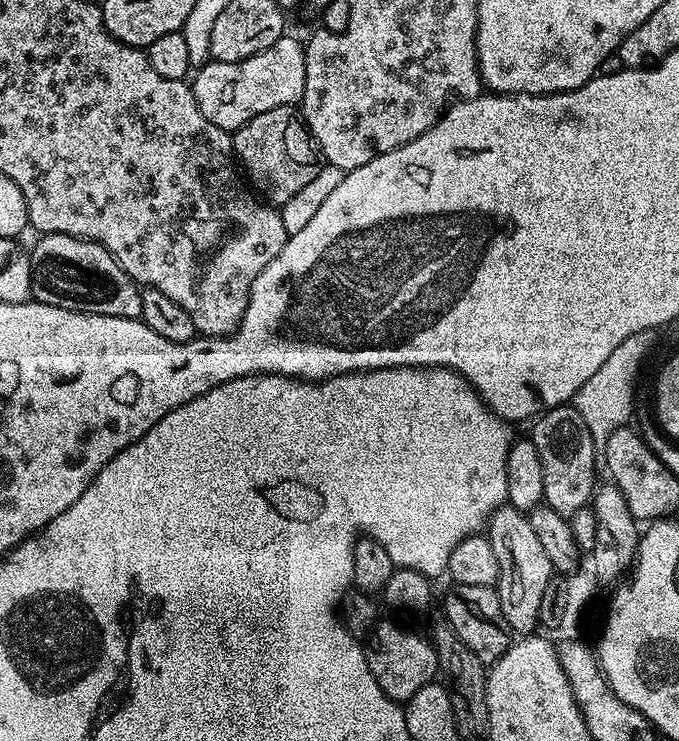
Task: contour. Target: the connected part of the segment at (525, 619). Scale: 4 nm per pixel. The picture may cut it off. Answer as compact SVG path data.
M502 506L493 512L492 519L486 525L486 535L490 546L494 546L495 556L498 557L498 591L506 622L517 637L531 636L540 624L542 594L546 594L546 586L554 579L550 558L538 543L538 537L535 536L527 515L514 507Z

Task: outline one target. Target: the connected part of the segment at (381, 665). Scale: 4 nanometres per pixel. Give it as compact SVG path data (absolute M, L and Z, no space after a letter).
M381 619L371 633L366 651L370 674L382 686L382 690L391 700L407 702L422 690L422 686L433 683L437 679L436 672L441 671L439 654L427 635L419 636L416 632L407 632L399 628L392 620Z

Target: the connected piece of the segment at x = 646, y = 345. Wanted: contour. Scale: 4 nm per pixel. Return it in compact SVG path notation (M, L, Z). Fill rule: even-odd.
M652 329L626 338L626 341L622 342L613 354L610 354L605 365L598 370L597 374L594 374L590 381L586 382L586 385L582 386L578 394L573 397L573 407L582 414L598 450L604 448L614 431L629 423L628 418L632 412L636 390L636 376L642 360L654 346L656 336L658 336L657 331Z

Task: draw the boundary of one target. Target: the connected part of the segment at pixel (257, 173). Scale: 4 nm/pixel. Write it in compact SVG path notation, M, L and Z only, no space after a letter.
M278 106L274 110L266 110L266 114L258 114L258 118L250 118L250 122L231 133L231 138L235 159L246 176L248 171L247 179L250 184L252 179L253 184L251 187L273 206L289 202L298 190L313 181L322 167L316 141L304 123L303 115L292 106Z

